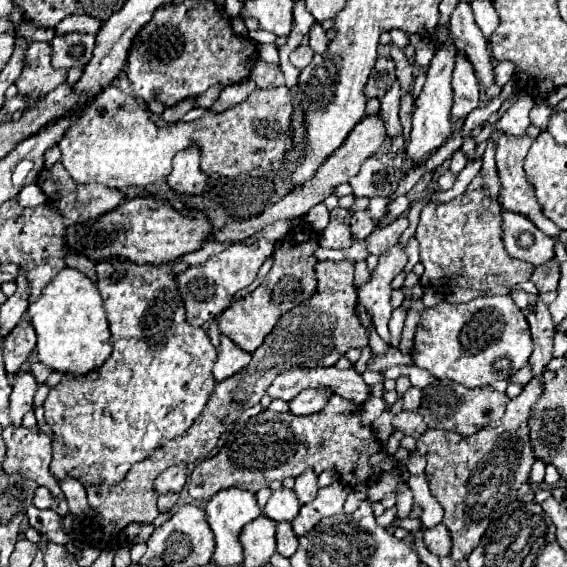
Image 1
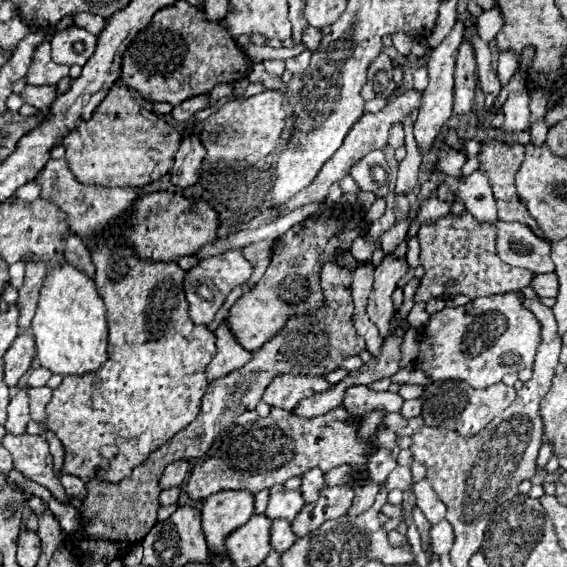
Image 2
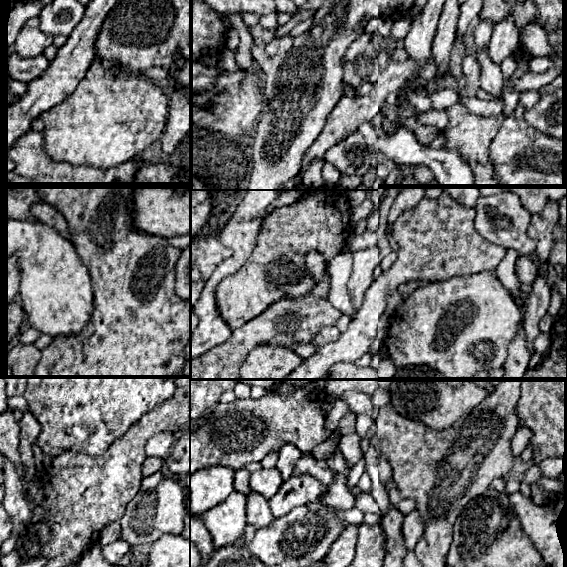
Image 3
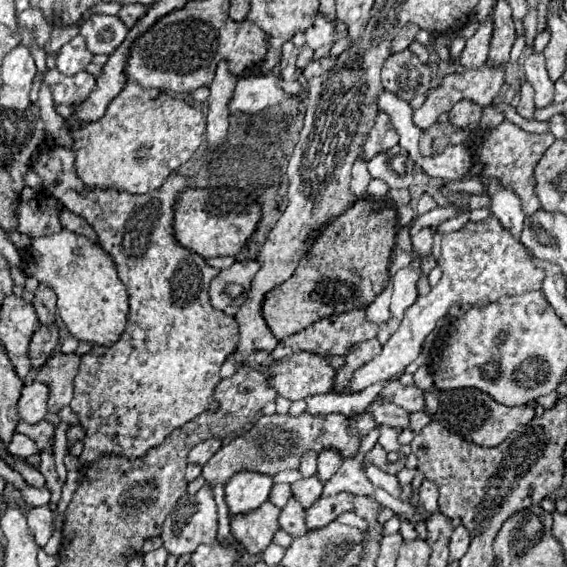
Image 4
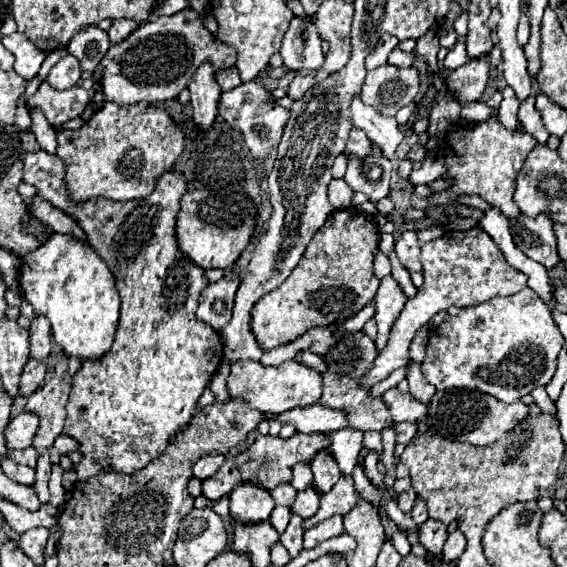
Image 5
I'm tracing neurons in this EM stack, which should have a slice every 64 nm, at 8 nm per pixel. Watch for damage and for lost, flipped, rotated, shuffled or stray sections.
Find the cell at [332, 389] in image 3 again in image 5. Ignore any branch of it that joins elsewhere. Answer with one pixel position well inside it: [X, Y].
[404, 408]

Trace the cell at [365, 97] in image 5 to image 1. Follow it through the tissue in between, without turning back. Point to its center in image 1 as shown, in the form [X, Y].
[383, 77]

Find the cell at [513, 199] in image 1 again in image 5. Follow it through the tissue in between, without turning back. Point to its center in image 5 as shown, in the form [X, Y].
[484, 160]

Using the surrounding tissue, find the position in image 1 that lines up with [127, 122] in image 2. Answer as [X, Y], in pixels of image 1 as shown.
[125, 122]

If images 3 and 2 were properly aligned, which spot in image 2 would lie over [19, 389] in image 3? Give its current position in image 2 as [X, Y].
[44, 418]

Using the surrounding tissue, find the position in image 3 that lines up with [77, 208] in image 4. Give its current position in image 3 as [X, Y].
[41, 193]

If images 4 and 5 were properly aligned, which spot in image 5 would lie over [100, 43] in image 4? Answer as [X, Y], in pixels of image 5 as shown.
[86, 60]

